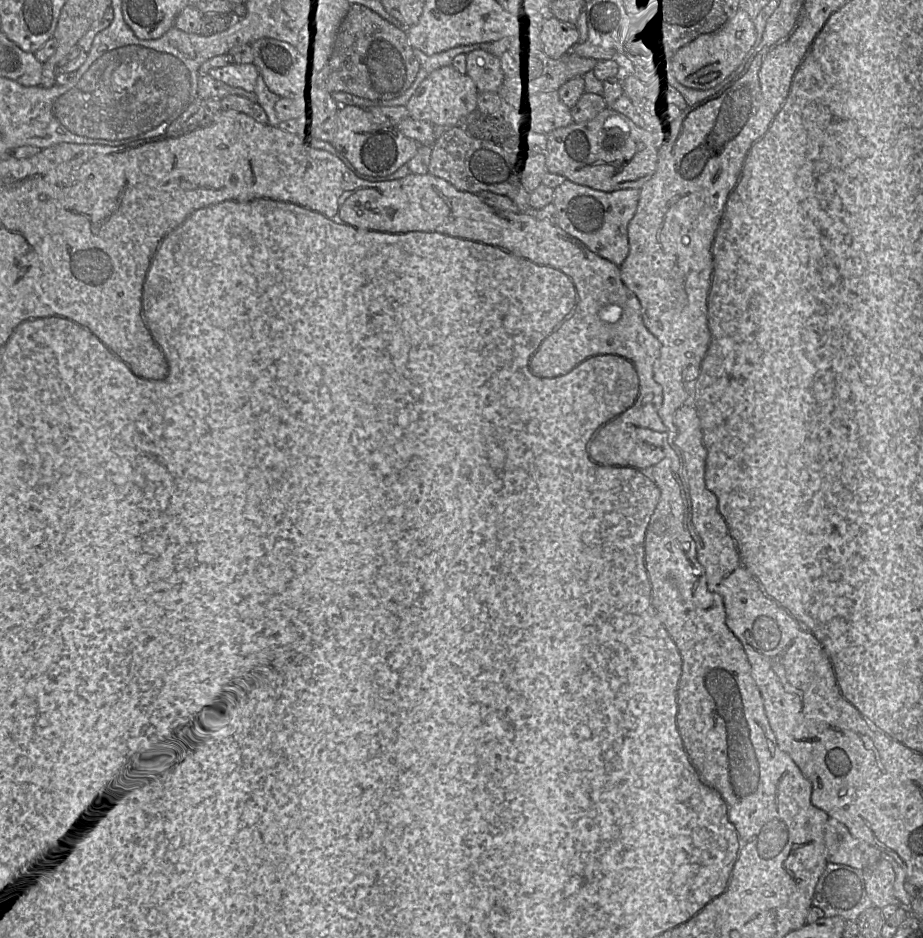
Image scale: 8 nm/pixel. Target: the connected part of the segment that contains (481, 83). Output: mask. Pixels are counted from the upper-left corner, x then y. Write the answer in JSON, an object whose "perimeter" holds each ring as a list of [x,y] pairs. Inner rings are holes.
{"perimeter":[[[479,47],[466,54],[465,74],[474,82],[478,94],[497,92],[504,81],[499,58]]]}

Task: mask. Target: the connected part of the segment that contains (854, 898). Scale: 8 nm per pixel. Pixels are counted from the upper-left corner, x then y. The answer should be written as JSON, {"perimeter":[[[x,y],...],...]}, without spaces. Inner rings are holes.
{"perimeter":[[[827,862],[815,886],[811,907],[821,909],[825,917],[839,916],[844,920],[855,920],[862,911],[873,907],[864,891],[861,870]]]}

